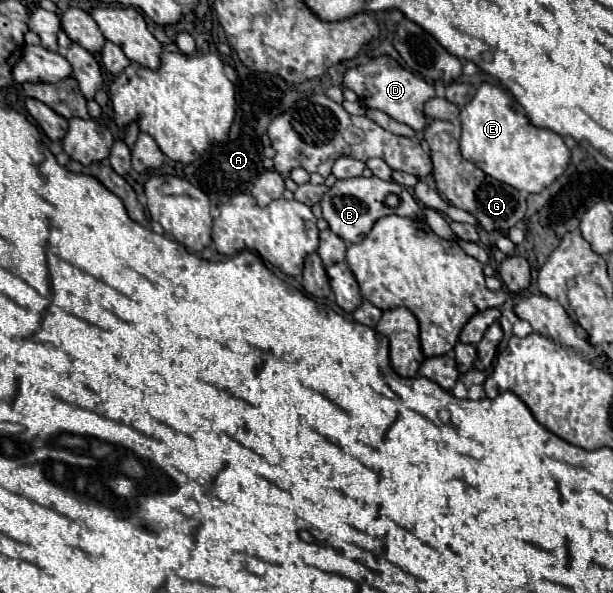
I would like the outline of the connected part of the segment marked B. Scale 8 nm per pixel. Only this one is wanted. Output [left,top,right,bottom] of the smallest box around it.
[321,177,421,243]

